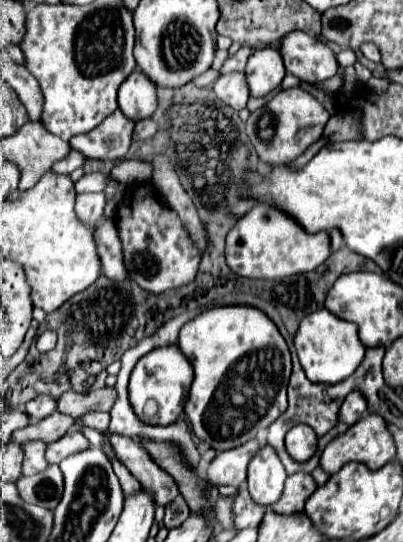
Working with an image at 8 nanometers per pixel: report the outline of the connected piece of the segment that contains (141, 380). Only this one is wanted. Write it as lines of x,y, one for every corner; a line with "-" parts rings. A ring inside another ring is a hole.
178,347
154,349
152,353
144,355
136,363
136,367
130,375
130,385
128,385
130,405
140,421
144,421
148,425
170,425
182,415
190,385
192,385
192,365
188,361
184,361
184,355
180,355
180,349
-
148,401
156,403
154,415
144,413
144,407

